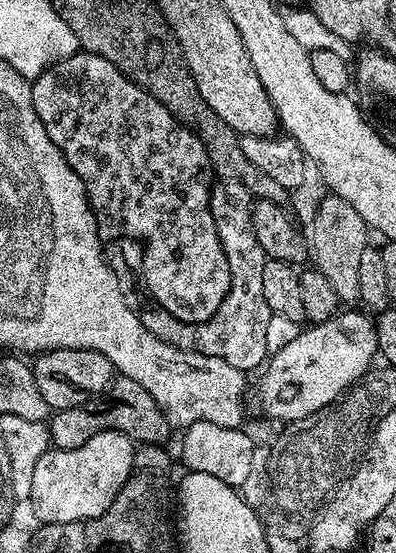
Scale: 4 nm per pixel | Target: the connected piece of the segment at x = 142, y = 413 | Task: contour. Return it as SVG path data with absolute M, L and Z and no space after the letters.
M122 375L116 376L105 392L90 401L52 412L49 428L51 443L56 449L81 447L81 443L89 443L89 439L93 439L93 435L101 431L124 433L139 445L163 445L166 437L173 432L171 422L167 420L161 407L157 407L153 395L149 395L145 387L133 383L133 379Z

